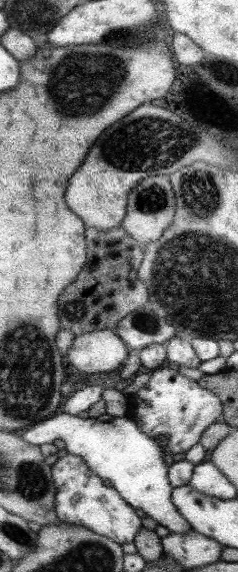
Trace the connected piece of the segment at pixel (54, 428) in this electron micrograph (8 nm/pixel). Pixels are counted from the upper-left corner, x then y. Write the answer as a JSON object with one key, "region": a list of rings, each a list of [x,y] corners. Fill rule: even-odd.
{"region":[[[57,412],[52,417],[24,429],[20,437],[25,442],[36,447],[42,444],[58,443],[69,454],[79,456],[86,468],[104,481],[105,484],[113,487],[113,490],[125,502],[128,502],[133,508],[141,510],[145,516],[148,516],[159,526],[167,528],[169,533],[186,534],[186,532],[192,531],[189,523],[176,512],[176,508],[171,502],[170,494],[172,488],[168,481],[168,466],[162,462],[162,450],[160,446],[145,433],[142,433],[131,418],[127,418],[126,416],[114,417],[105,413],[97,418],[87,417],[86,419],[81,419],[77,415],[73,416],[64,412]]]}

